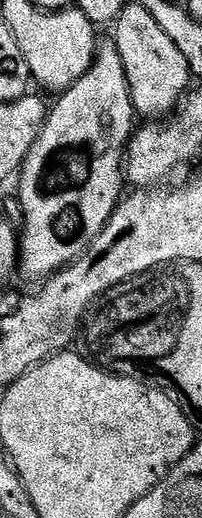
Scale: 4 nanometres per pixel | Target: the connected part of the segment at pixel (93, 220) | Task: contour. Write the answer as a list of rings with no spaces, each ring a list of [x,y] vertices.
[[[112,41],[101,42],[97,46],[96,59],[92,63],[92,68],[81,79],[74,81],[74,85],[57,99],[60,100],[56,104],[54,102],[51,104],[48,120],[44,123],[44,128],[40,130],[40,135],[34,141],[30,153],[24,158],[23,167],[18,172],[18,180],[20,179],[18,198],[24,210],[24,225],[22,234],[18,239],[18,271],[19,274],[24,274],[28,279],[40,279],[39,281],[47,281],[53,275],[59,275],[65,267],[69,267],[81,255],[85,254],[88,248],[92,246],[92,242],[100,236],[102,229],[108,224],[116,208],[119,207],[120,200],[125,194],[124,187],[126,188],[126,152],[134,134],[134,128],[138,123],[138,116],[130,97],[130,85],[126,81],[126,69],[122,65],[122,53],[118,53],[116,44]]]

